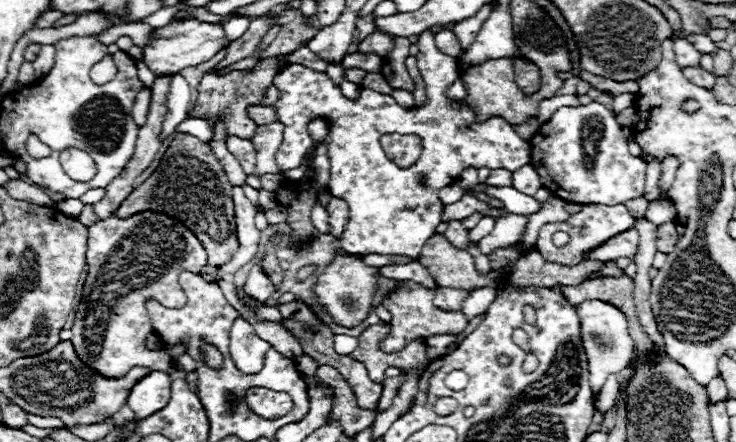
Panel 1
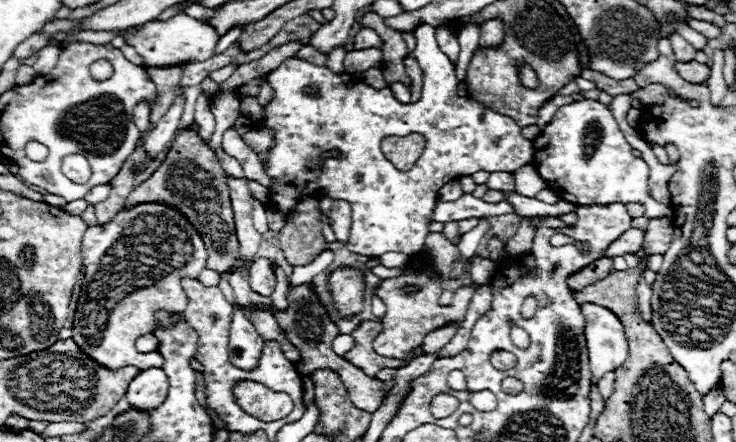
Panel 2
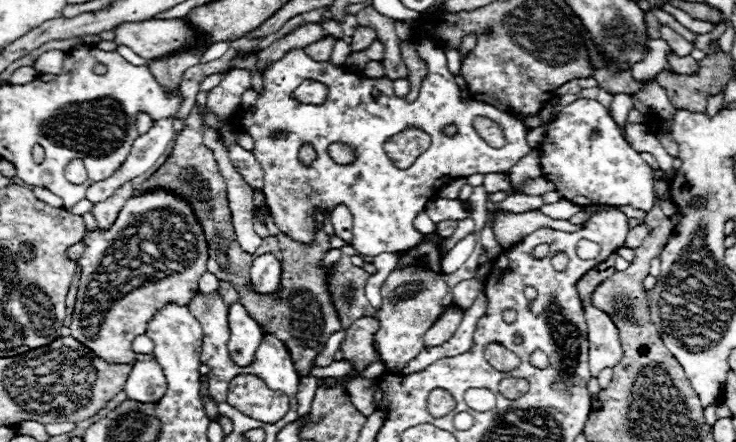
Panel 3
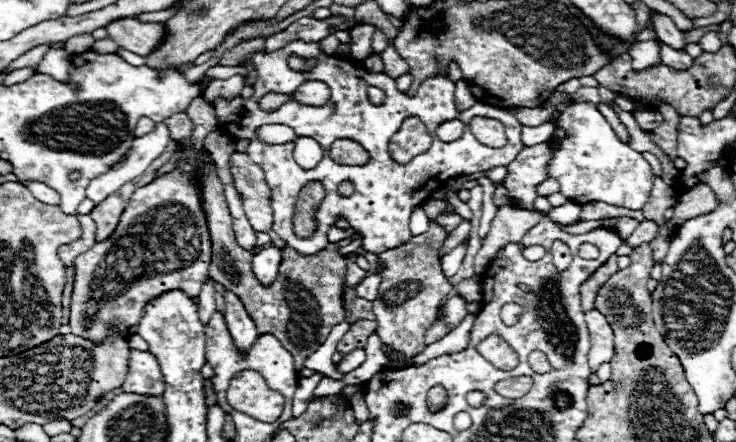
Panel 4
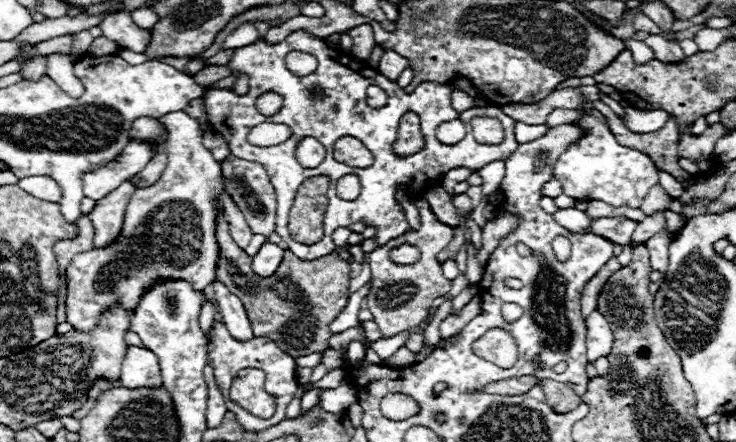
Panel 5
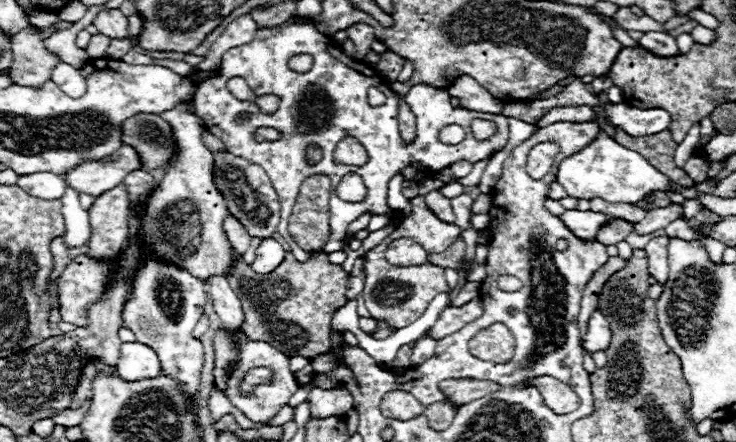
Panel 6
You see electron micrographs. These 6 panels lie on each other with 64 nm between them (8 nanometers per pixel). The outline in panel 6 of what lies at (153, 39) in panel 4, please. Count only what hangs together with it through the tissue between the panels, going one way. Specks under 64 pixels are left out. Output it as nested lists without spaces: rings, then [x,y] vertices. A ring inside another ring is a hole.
[[[104,10],[94,18],[92,24],[108,38],[128,38],[132,46],[138,46],[138,36],[128,34],[128,16],[124,16],[120,10]]]

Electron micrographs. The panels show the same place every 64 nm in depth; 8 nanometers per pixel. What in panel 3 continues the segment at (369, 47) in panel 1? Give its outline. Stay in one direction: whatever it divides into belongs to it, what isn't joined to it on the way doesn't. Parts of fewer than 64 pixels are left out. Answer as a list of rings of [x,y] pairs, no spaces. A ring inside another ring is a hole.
[[[358,26],[354,30],[354,36],[352,36],[352,50],[366,50],[372,42],[376,40],[376,32],[372,28],[364,28],[364,26]]]

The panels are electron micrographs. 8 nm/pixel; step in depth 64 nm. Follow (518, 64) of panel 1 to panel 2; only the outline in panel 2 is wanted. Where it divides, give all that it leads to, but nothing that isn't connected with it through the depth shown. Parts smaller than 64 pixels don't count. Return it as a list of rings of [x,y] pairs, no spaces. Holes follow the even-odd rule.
[[[520,64],[520,66],[518,66],[518,74],[520,74],[520,82],[522,82],[526,88],[536,88],[536,86],[538,86],[536,72],[530,68],[530,64]]]

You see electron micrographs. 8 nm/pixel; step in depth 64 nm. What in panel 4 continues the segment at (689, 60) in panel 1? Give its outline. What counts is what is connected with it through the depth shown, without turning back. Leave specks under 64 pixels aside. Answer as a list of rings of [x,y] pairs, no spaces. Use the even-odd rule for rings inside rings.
[[[652,16],[652,20],[654,20],[654,26],[656,26],[658,40],[662,40],[664,44],[668,44],[676,50],[686,50],[688,42],[684,38],[684,32],[678,30],[668,16]]]

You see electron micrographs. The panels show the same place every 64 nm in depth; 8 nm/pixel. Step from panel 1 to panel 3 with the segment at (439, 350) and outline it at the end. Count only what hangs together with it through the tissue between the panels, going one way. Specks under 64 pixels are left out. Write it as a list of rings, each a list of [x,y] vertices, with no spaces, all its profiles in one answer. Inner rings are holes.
[[[446,306],[444,314],[440,316],[440,320],[426,332],[426,336],[424,336],[424,346],[426,346],[426,348],[432,348],[432,346],[444,344],[444,342],[456,332],[460,320],[462,320],[462,312],[456,310],[456,308]]]

